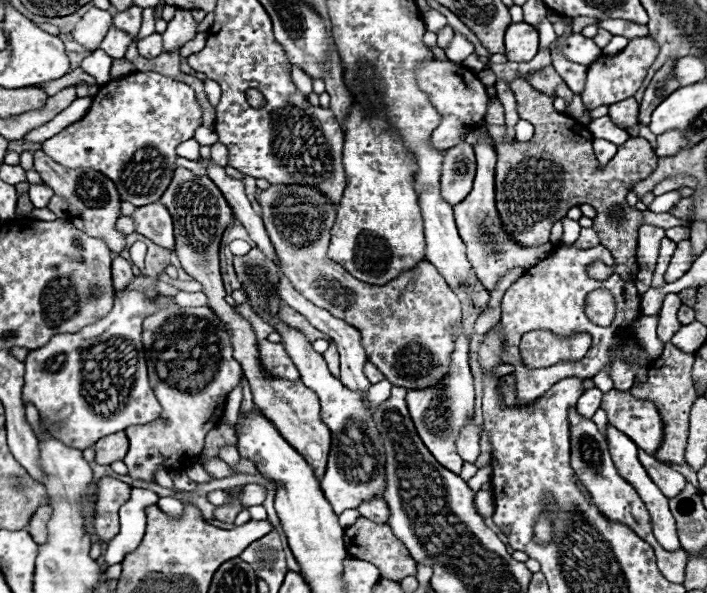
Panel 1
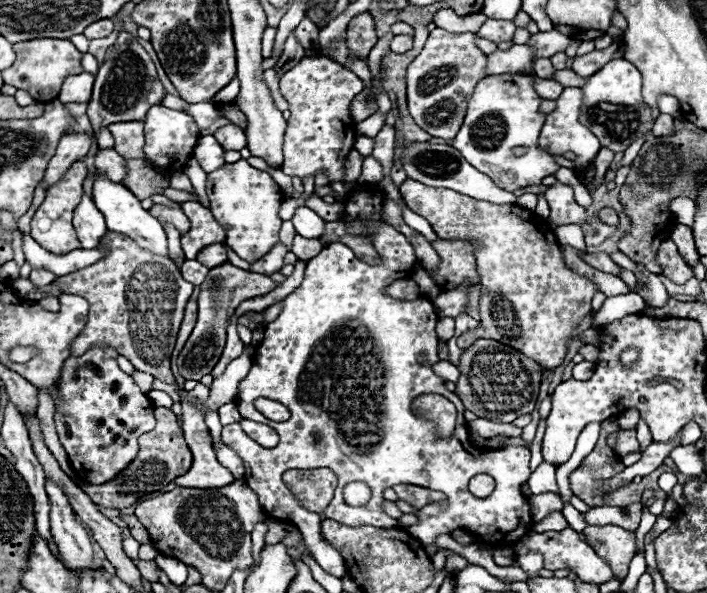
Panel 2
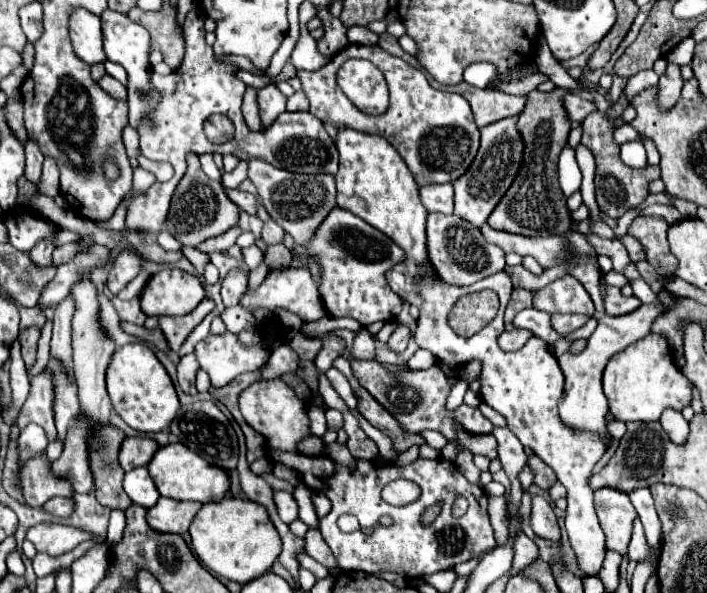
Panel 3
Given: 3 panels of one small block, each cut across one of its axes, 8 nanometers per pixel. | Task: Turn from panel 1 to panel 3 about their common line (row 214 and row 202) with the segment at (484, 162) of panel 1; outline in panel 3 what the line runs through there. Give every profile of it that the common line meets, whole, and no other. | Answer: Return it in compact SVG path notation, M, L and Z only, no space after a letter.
M510 116L504 120L498 120L496 124L488 124L480 130L480 150L470 164L468 172L460 176L460 180L454 182L454 214L460 216L462 220L482 226L488 216L492 214L494 206L500 202L500 198L506 194L510 188L512 180L516 178L516 172L520 170L520 160L524 154L524 140L516 128L518 116Z

